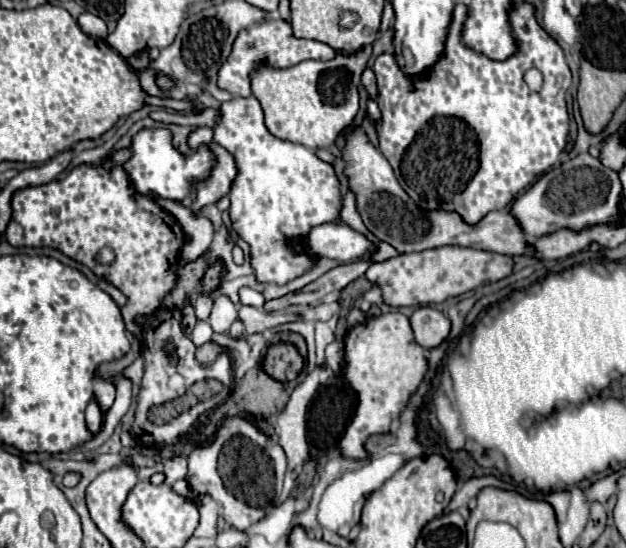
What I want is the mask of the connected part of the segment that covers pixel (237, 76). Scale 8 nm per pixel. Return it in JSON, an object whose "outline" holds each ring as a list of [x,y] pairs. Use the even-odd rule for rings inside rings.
{"outline":[[[277,19],[277,21],[263,21],[263,23],[257,23],[255,27],[249,27],[247,31],[241,31],[235,45],[233,45],[233,51],[231,55],[227,57],[227,61],[223,63],[223,67],[219,69],[219,89],[223,91],[229,91],[233,95],[239,95],[239,97],[247,97],[251,95],[251,89],[249,89],[249,73],[261,63],[271,63],[275,67],[291,67],[291,65],[297,65],[301,61],[307,61],[307,59],[315,59],[315,61],[331,61],[337,53],[325,45],[325,43],[319,43],[319,41],[309,41],[309,39],[297,39],[291,31],[291,25],[283,19]]]}

